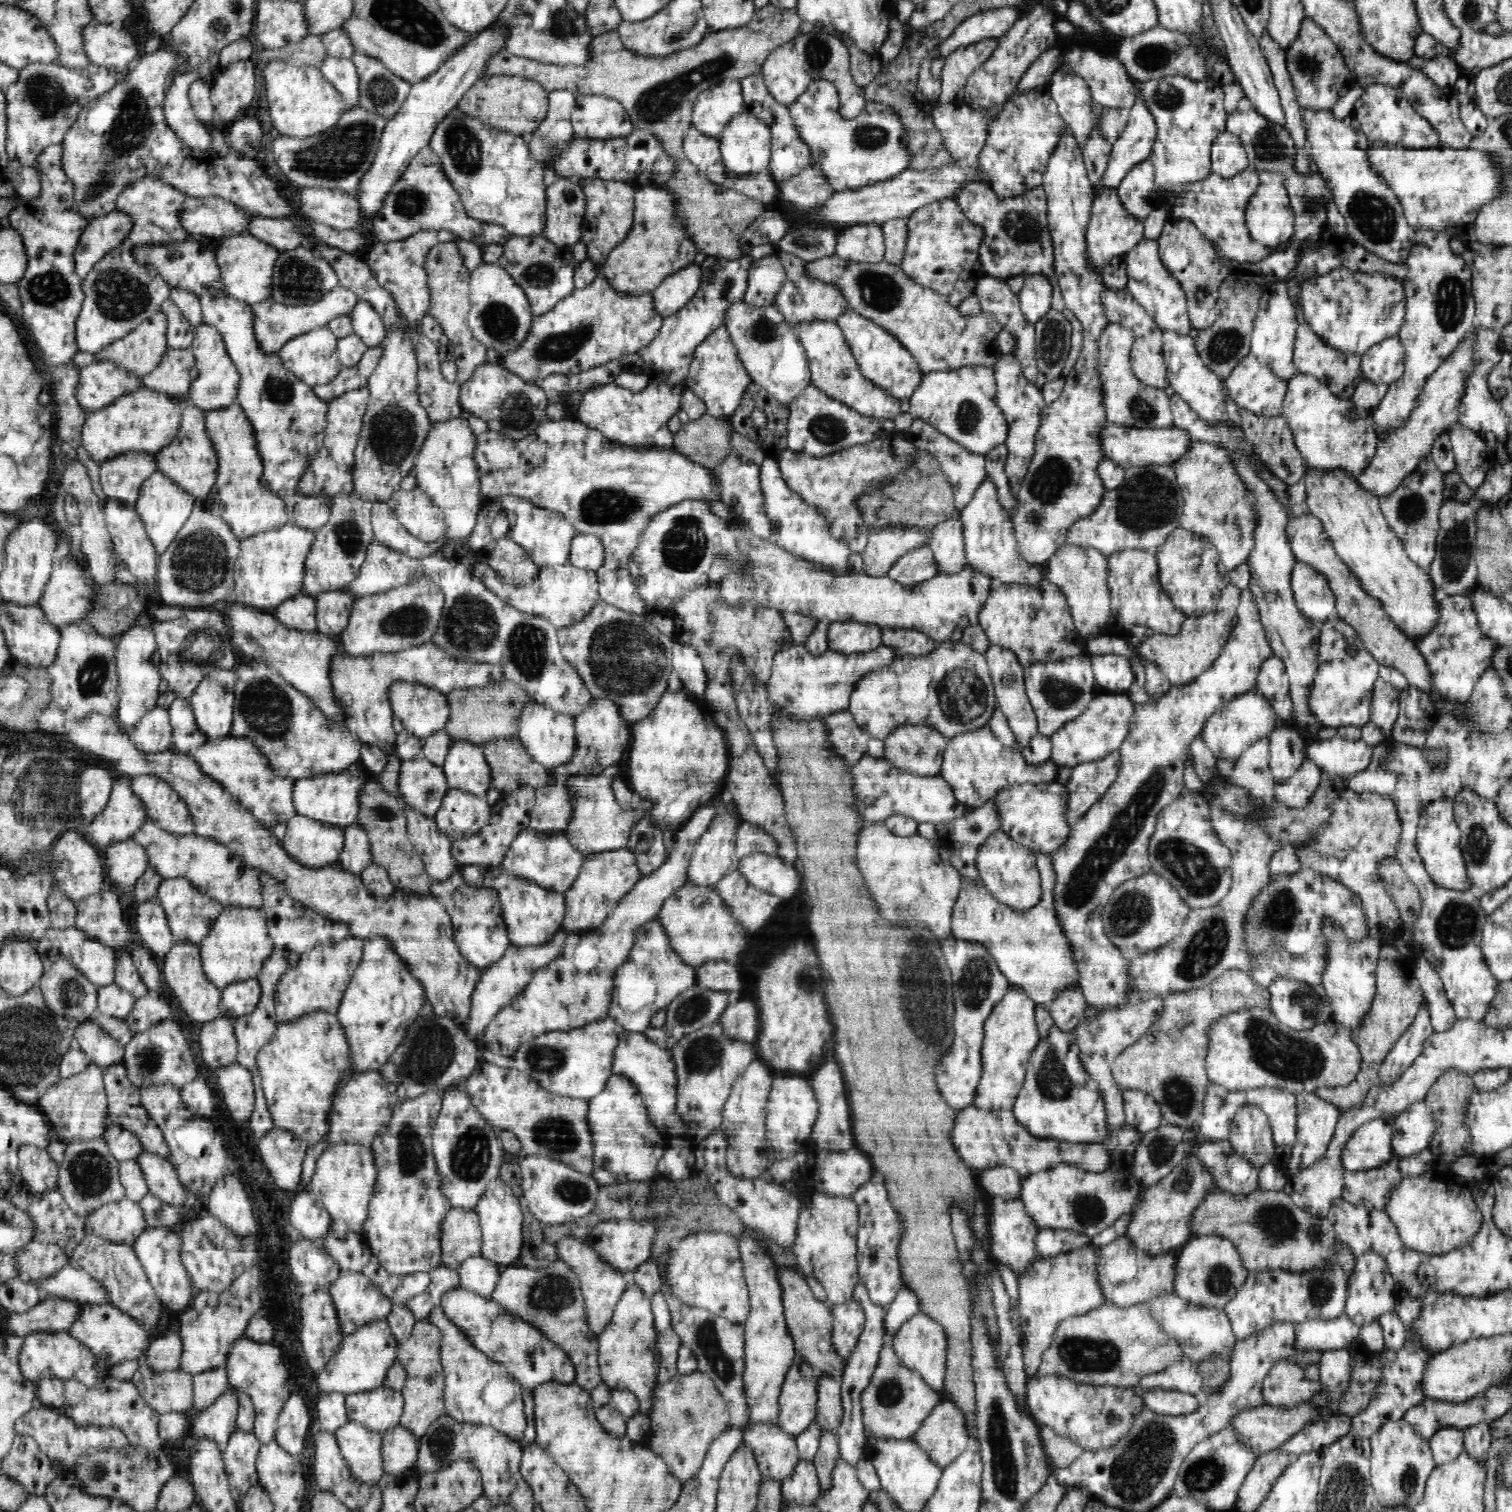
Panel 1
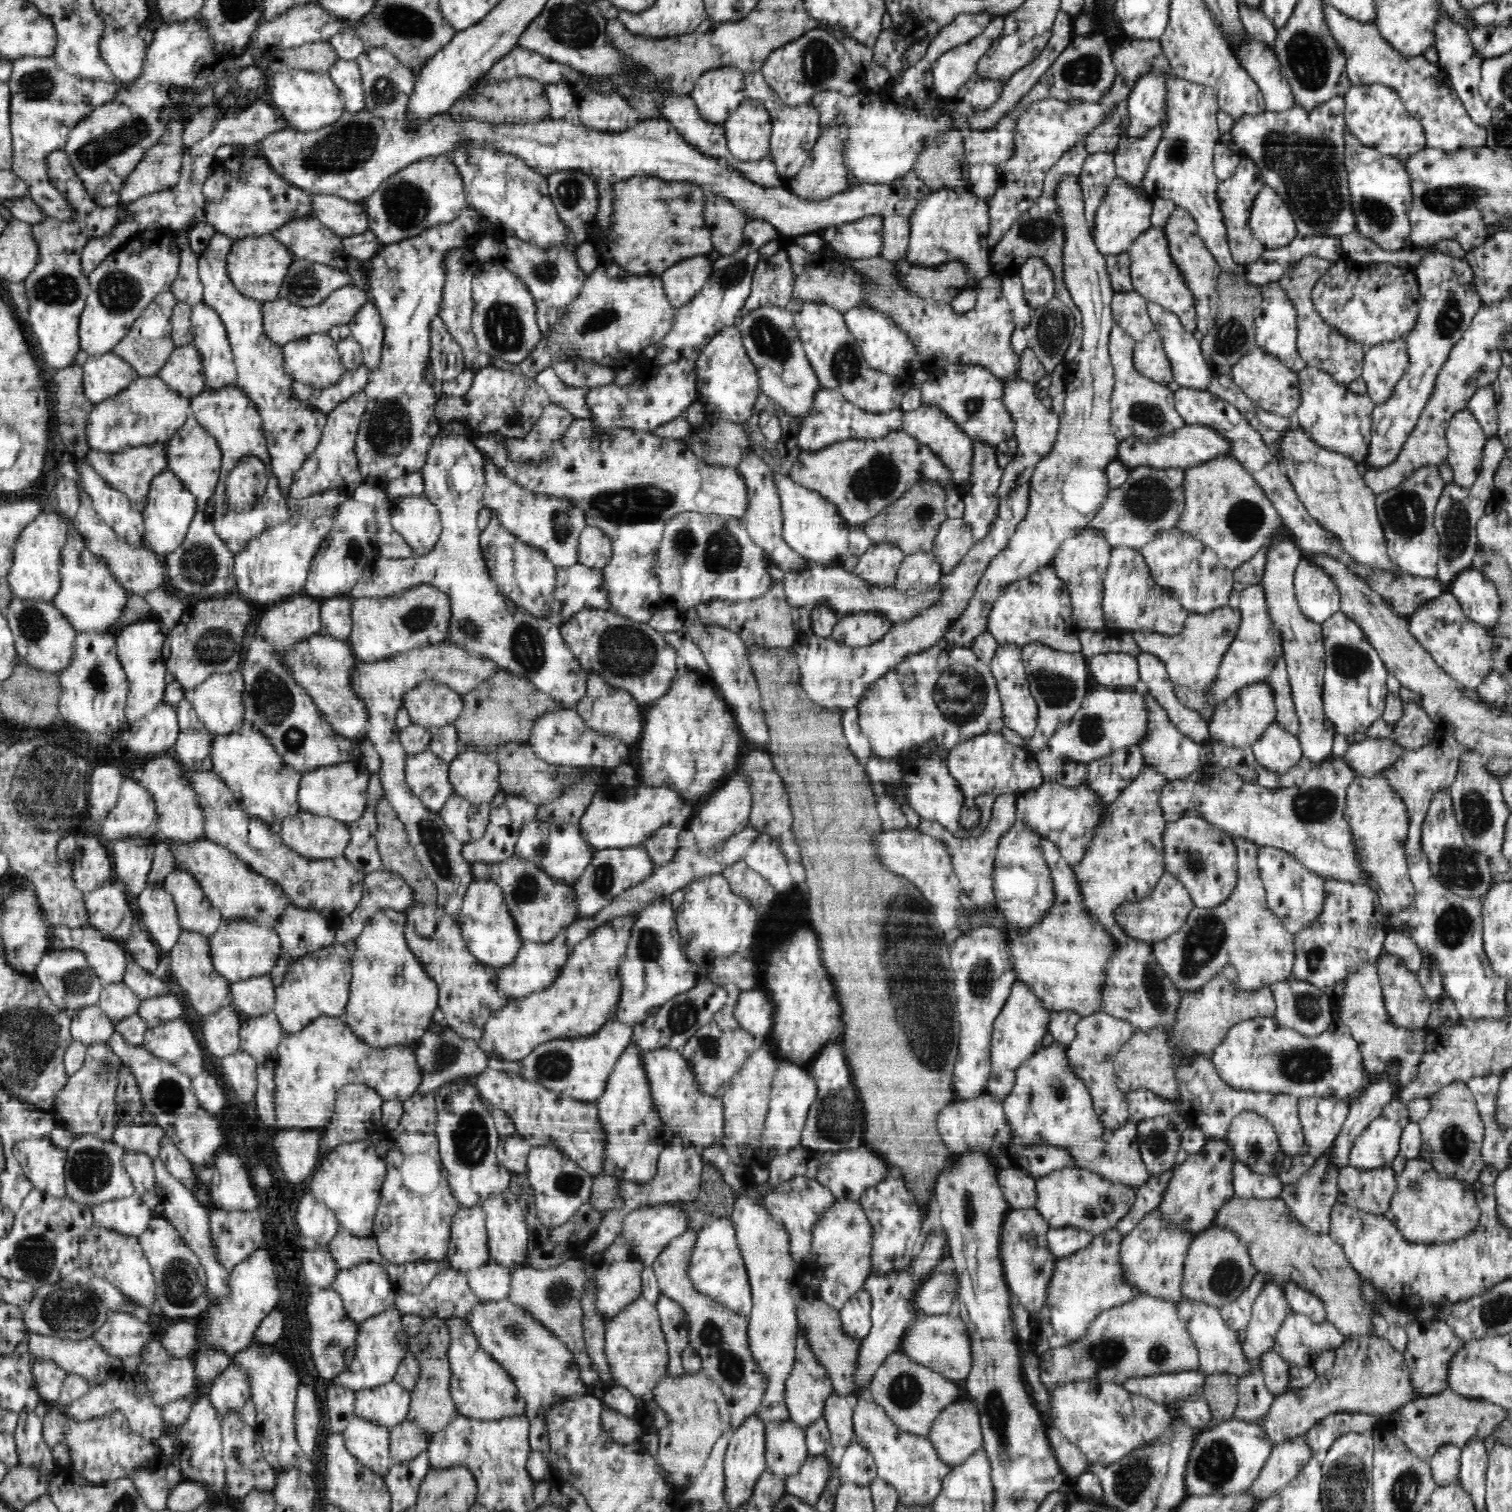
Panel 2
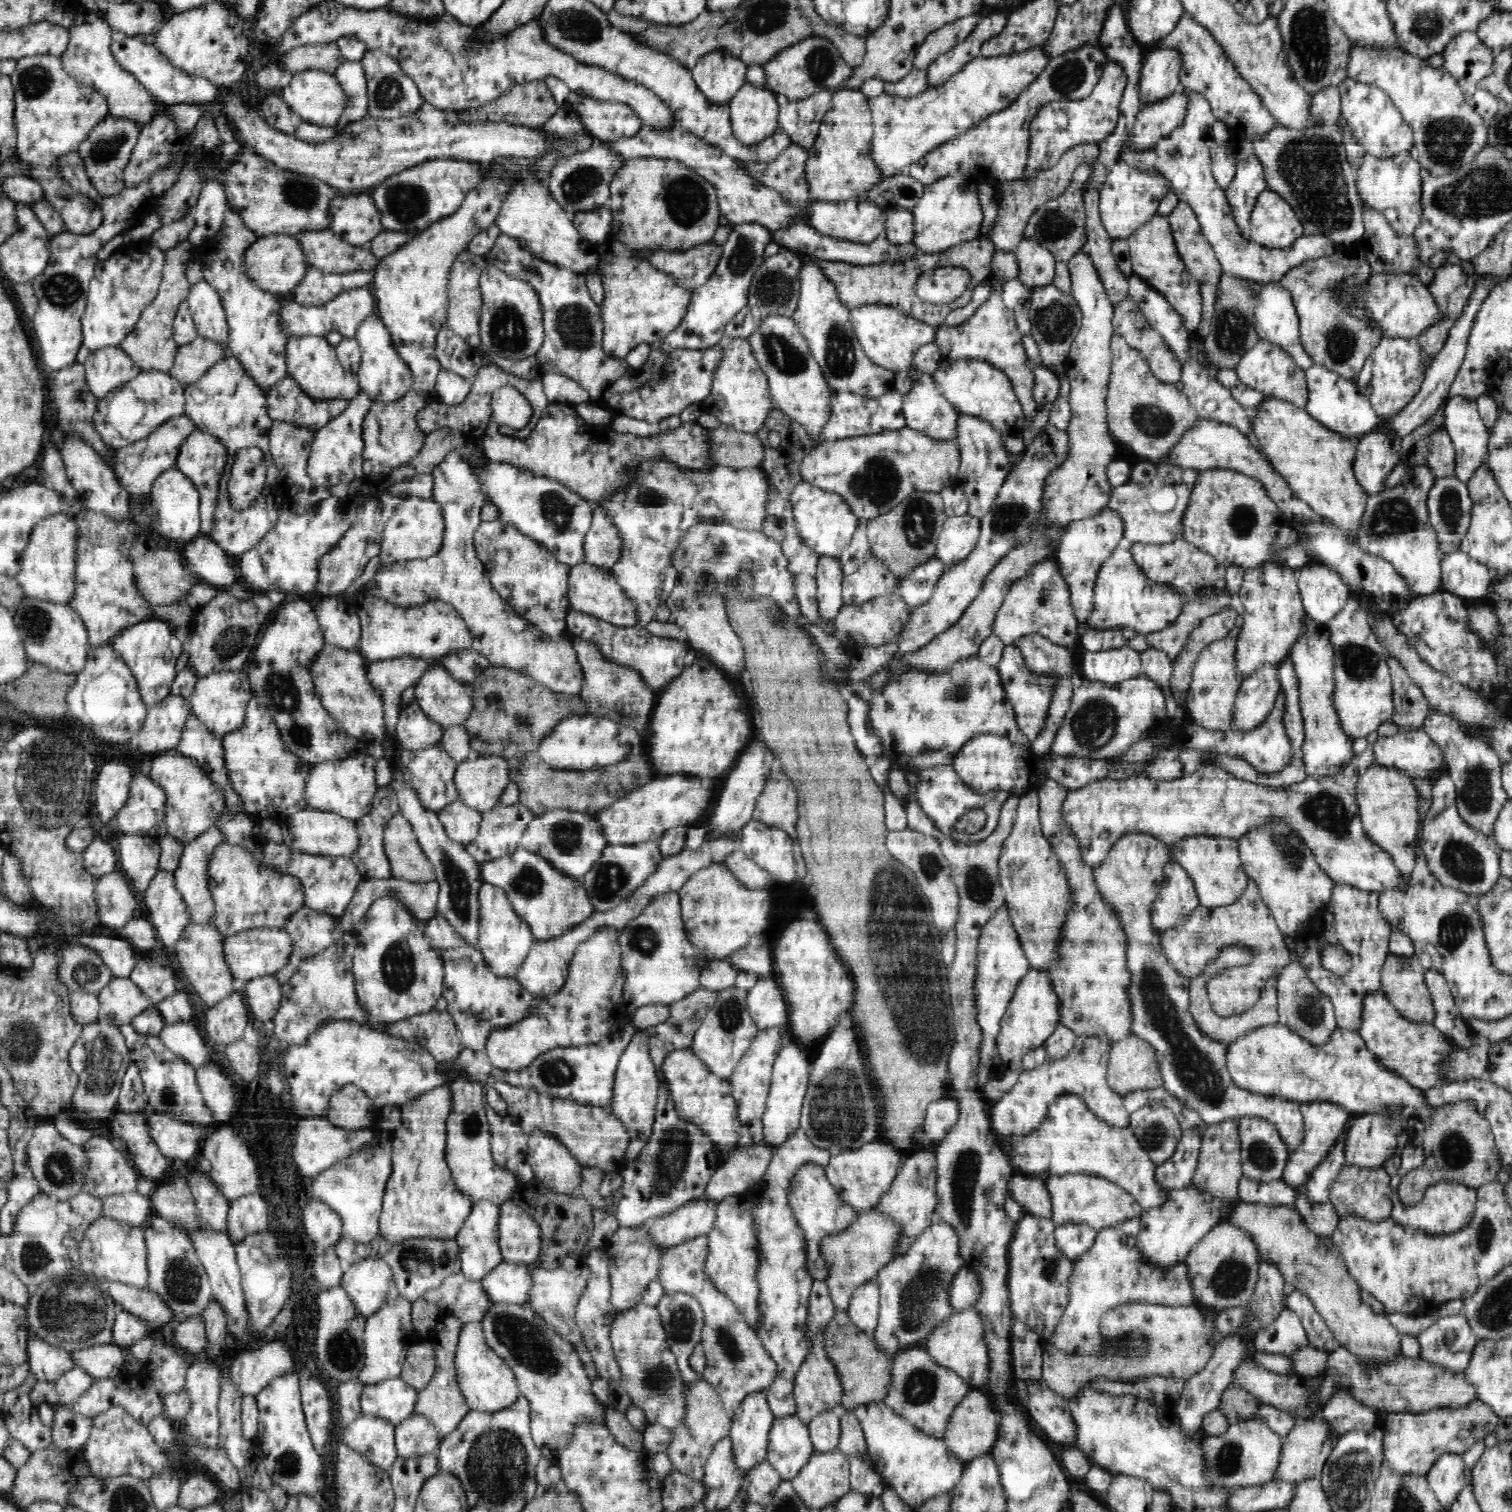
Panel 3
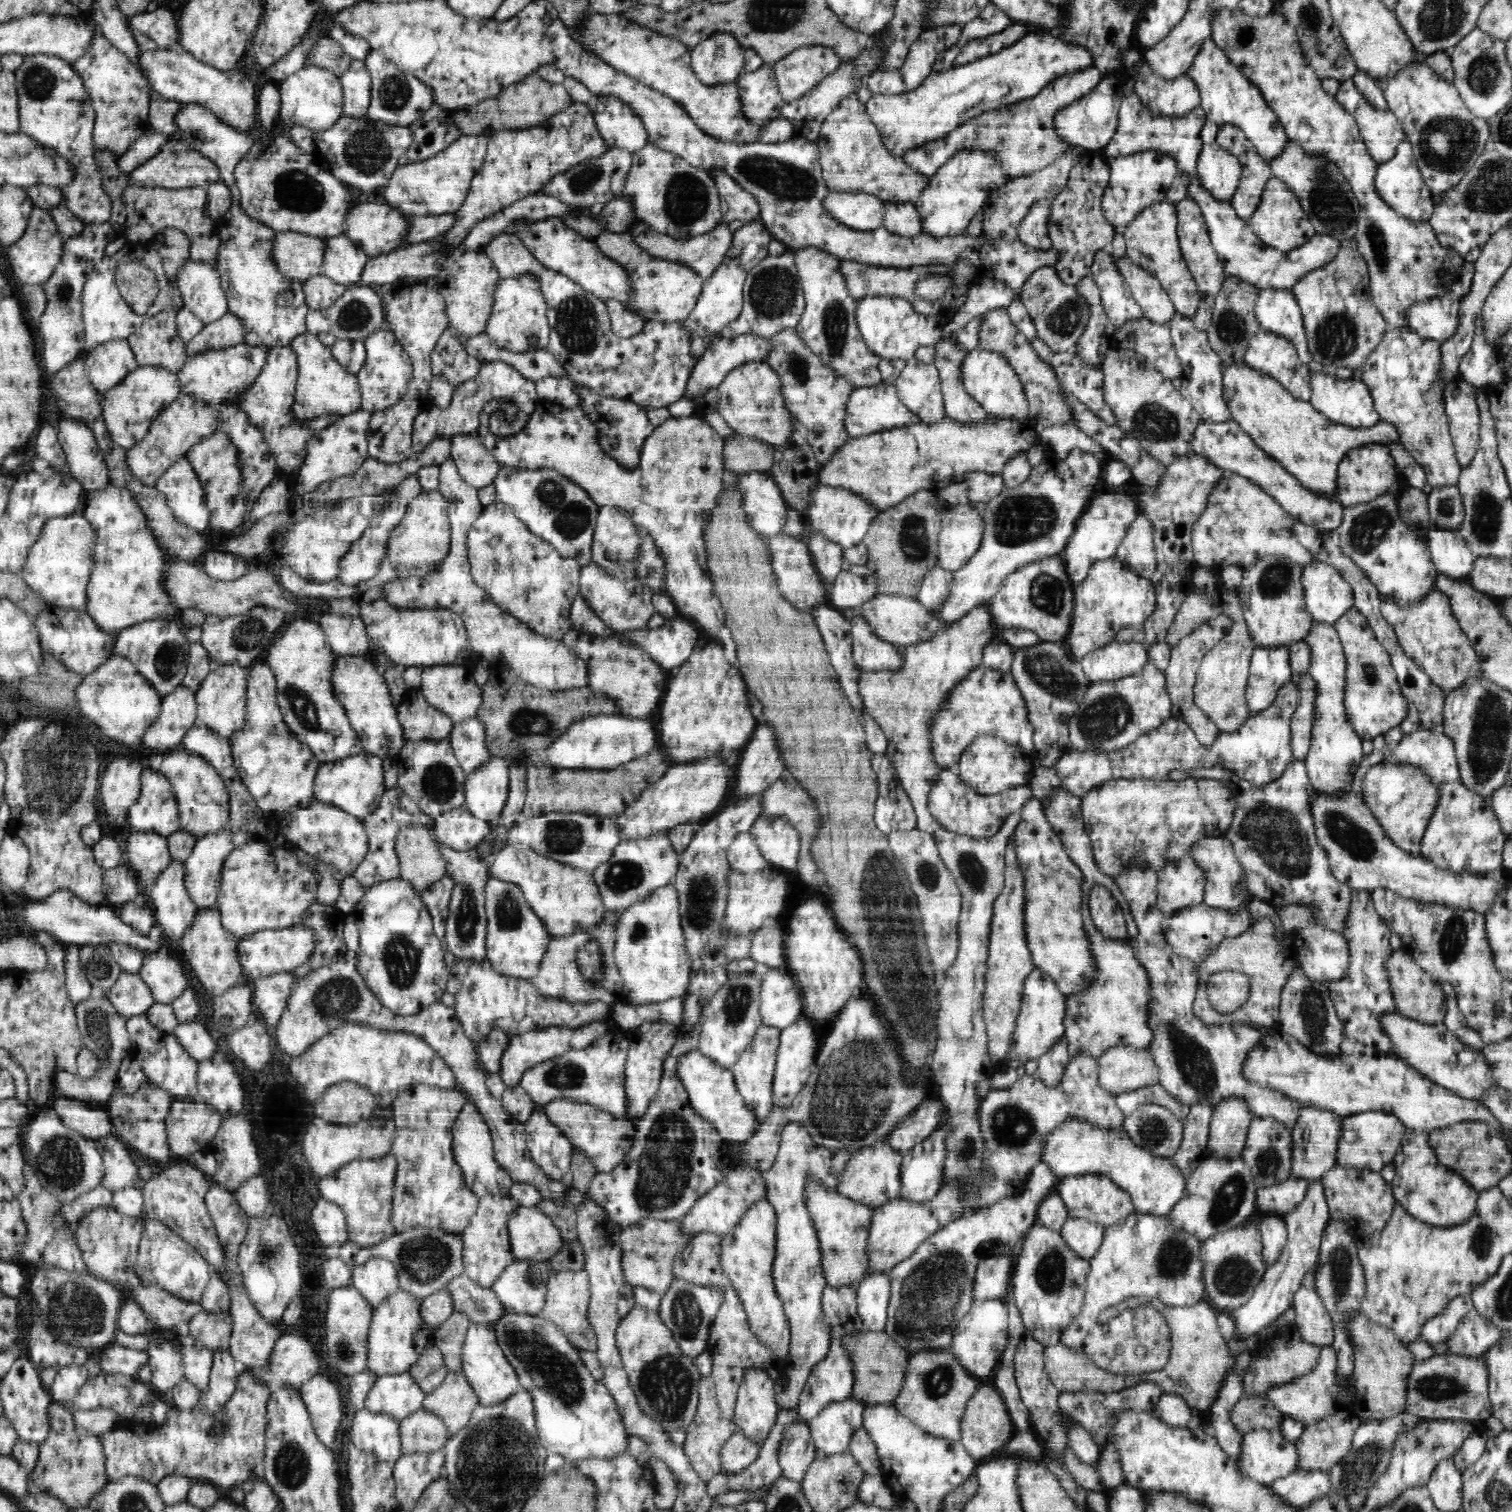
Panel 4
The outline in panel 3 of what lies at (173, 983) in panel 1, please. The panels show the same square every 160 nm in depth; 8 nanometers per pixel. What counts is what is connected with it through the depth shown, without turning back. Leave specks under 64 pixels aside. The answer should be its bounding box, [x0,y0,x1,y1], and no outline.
[176,923,234,1007]

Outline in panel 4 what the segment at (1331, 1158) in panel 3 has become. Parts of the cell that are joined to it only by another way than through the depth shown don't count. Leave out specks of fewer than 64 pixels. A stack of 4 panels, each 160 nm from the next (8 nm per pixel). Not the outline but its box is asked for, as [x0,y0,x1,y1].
[1233,1179,1331,1338]

